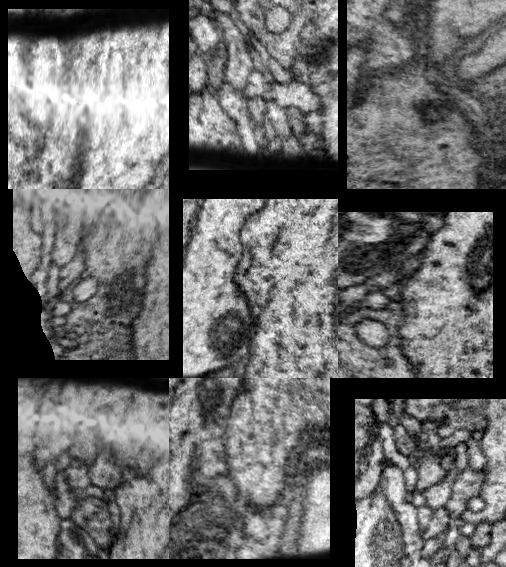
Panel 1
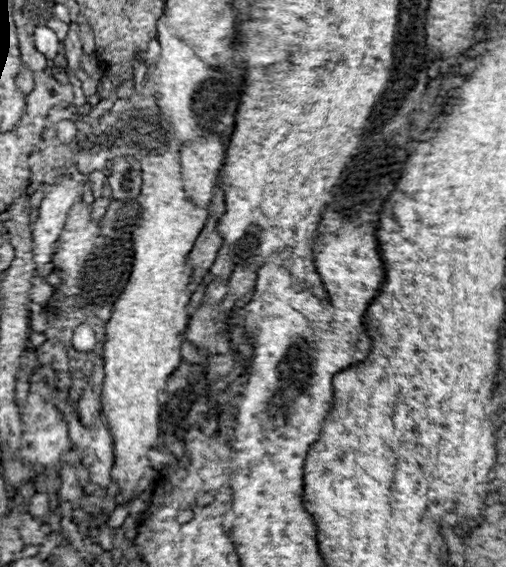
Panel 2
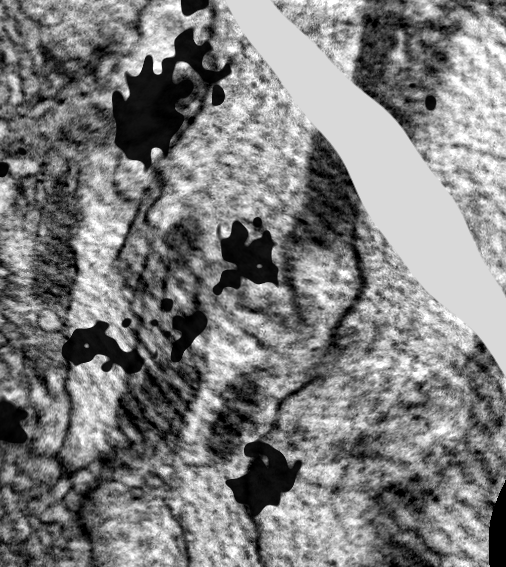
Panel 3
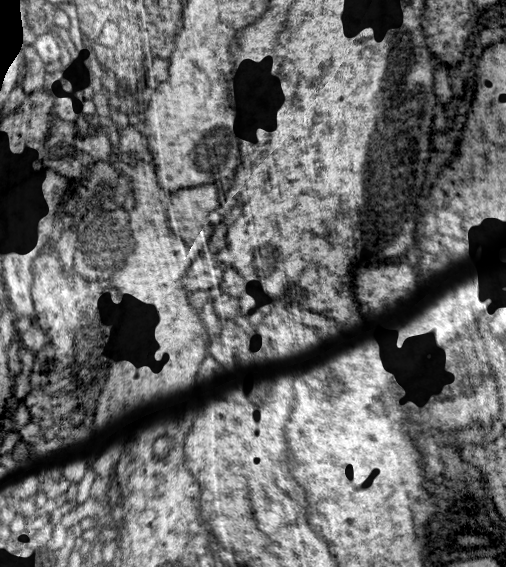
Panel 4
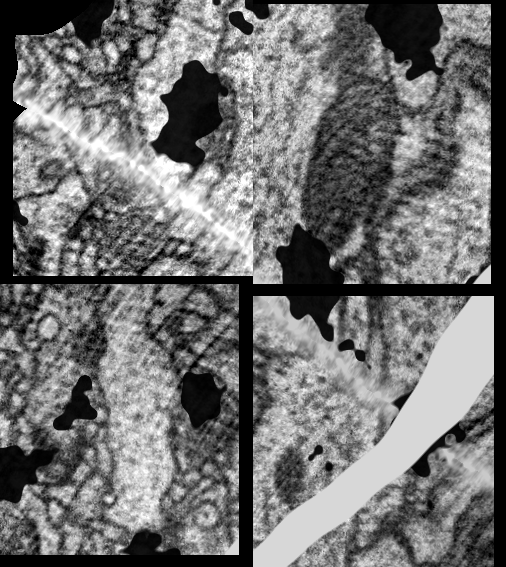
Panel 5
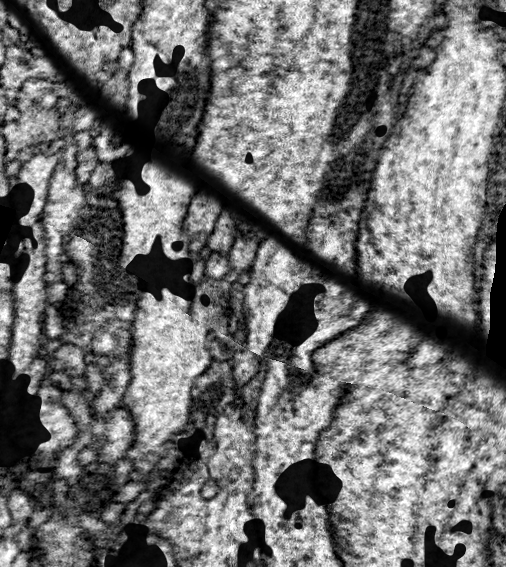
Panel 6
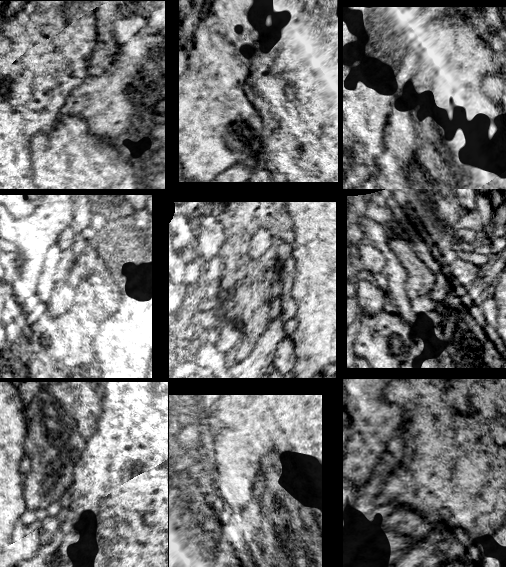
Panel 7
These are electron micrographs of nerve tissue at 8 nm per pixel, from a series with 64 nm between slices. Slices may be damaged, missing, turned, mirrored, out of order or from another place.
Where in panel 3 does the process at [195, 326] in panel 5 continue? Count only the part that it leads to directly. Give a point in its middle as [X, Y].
[152, 299]

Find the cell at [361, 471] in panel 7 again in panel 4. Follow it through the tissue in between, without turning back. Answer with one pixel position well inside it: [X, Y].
[188, 217]

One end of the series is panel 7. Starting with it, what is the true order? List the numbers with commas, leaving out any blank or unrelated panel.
7, 5, 1, 4, 3, 2, 6

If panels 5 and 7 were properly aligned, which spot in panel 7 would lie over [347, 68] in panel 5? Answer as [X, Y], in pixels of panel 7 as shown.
[179, 453]

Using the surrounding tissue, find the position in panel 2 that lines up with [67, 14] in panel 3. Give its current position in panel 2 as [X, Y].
[112, 18]

